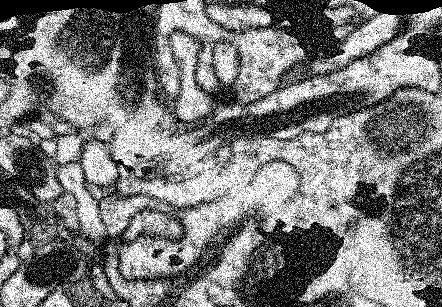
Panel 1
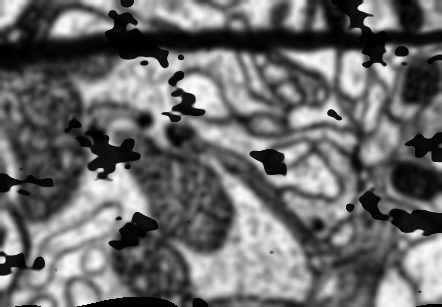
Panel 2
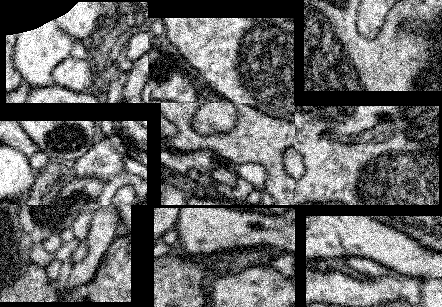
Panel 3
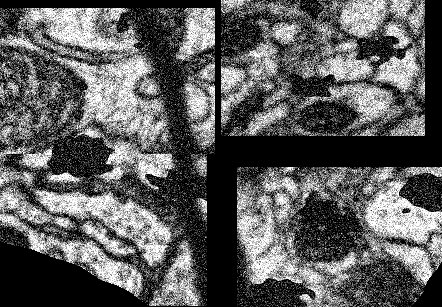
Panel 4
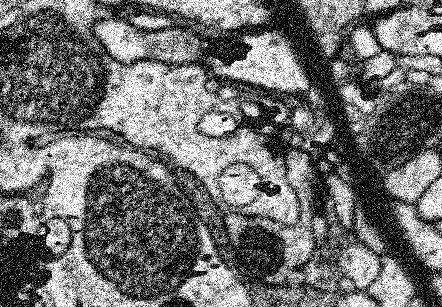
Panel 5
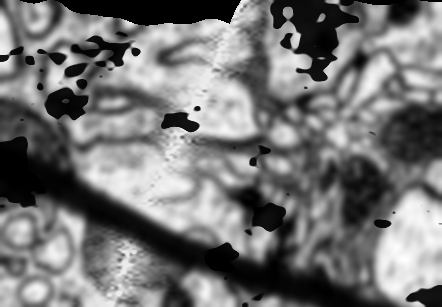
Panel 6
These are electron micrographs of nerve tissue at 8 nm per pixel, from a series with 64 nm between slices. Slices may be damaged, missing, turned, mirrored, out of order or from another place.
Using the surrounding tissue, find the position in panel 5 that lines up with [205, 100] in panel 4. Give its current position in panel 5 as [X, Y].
[254, 194]

